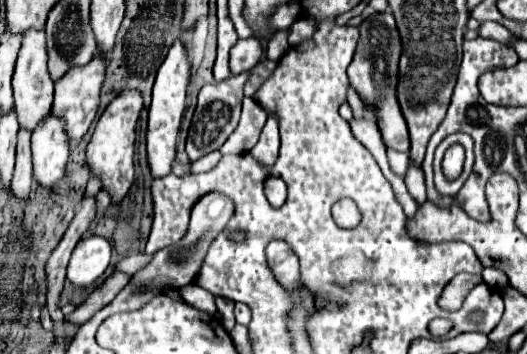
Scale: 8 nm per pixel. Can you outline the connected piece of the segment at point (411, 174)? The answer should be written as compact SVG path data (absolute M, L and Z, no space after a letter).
M414 164L408 166L408 172L406 172L406 188L410 192L410 196L414 198L414 202L418 206L422 206L426 202L426 186L424 186L424 176L422 176L422 170Z

